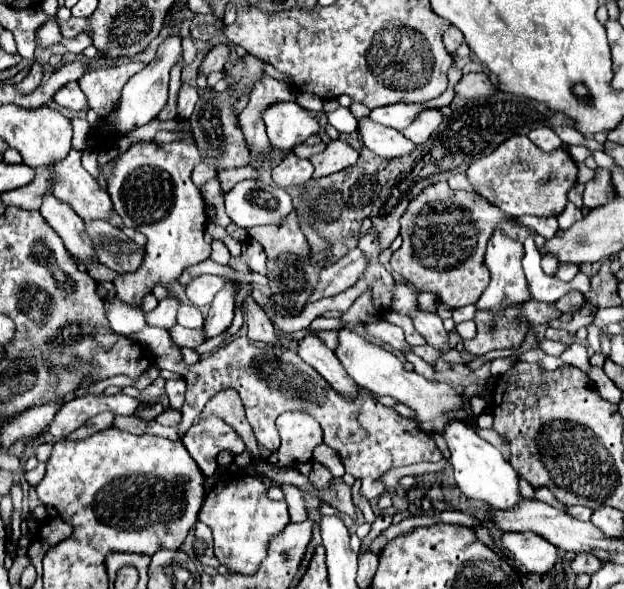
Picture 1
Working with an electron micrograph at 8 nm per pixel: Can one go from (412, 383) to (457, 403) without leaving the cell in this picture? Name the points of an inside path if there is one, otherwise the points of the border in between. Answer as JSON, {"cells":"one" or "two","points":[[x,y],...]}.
{"cells":"one","points":[[434,399]]}

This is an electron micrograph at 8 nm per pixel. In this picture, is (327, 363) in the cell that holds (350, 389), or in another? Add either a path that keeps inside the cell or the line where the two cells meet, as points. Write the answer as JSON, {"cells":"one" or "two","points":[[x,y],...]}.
{"cells":"one","points":[[337,376]]}

